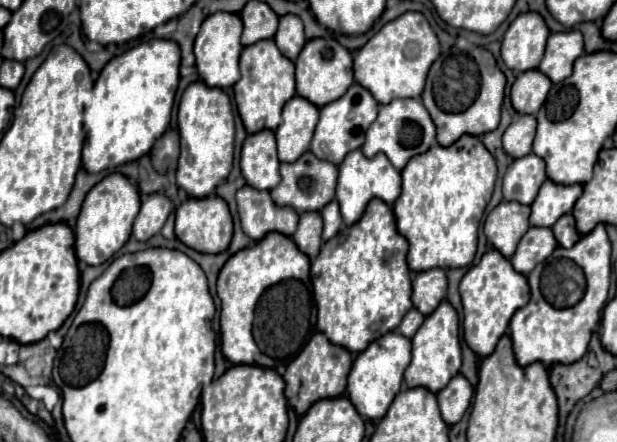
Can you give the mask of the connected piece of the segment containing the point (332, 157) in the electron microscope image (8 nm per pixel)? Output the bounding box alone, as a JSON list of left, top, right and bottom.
[310,84,378,166]

